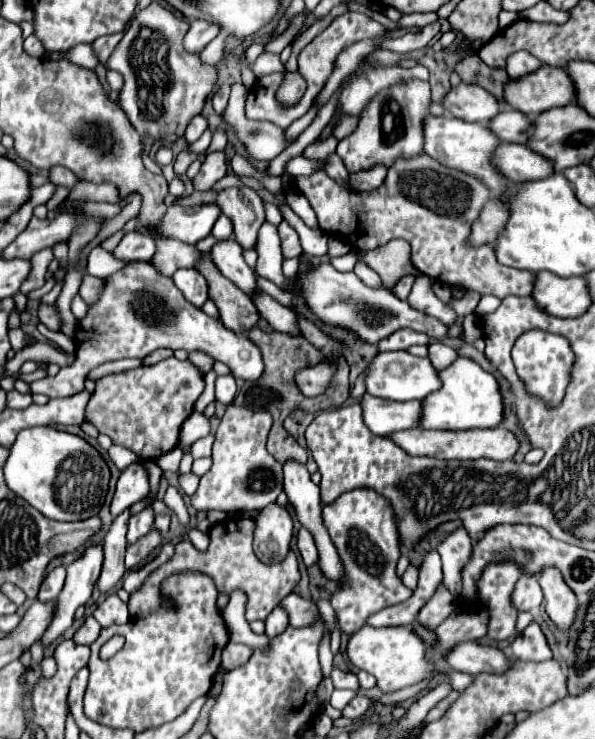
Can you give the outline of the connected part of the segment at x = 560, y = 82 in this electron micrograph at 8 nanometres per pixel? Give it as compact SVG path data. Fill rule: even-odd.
M543 65L523 79L509 81L505 87L505 101L509 107L529 117L537 117L551 107L575 103L575 99L575 83L561 67Z

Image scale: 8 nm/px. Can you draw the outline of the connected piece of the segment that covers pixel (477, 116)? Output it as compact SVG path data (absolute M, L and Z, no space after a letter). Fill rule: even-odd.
M461 83L457 89L451 89L443 101L445 111L463 121L481 121L489 123L499 113L499 103L491 93L479 85Z

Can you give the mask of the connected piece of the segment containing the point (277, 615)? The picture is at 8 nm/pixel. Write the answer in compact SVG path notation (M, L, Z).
M275 607L275 609L267 615L267 619L265 619L265 635L273 639L273 637L277 637L279 633L283 633L283 631L287 629L287 625L289 625L289 621L287 621L285 611L283 611L281 607Z

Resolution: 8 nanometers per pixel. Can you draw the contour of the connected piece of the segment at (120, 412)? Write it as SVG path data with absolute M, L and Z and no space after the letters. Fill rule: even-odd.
M169 357L155 365L143 365L121 373L109 373L95 381L95 391L85 409L85 423L93 423L97 431L109 435L115 445L133 451L141 459L155 461L179 445L181 425L193 413L193 405L203 393L203 387L205 383L199 369L189 361L177 361L175 357Z

